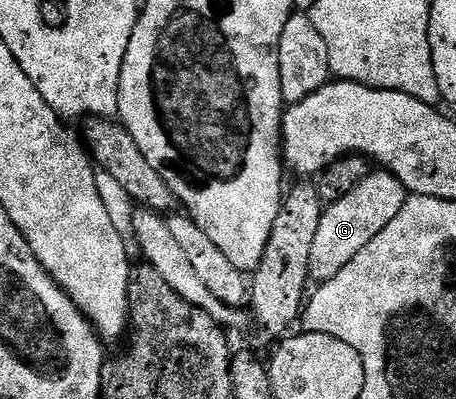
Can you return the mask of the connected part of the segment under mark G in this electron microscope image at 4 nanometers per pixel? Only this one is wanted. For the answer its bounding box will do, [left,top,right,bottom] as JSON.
[309,171,410,283]

